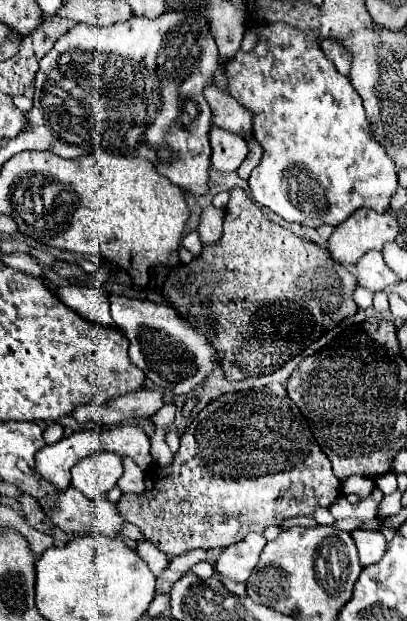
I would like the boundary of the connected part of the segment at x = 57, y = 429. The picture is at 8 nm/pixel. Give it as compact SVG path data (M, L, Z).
M54 422L54 424L50 424L50 426L44 430L44 440L46 440L48 444L54 444L54 442L58 442L58 440L62 438L62 434L64 434L64 426L58 424L58 422Z

